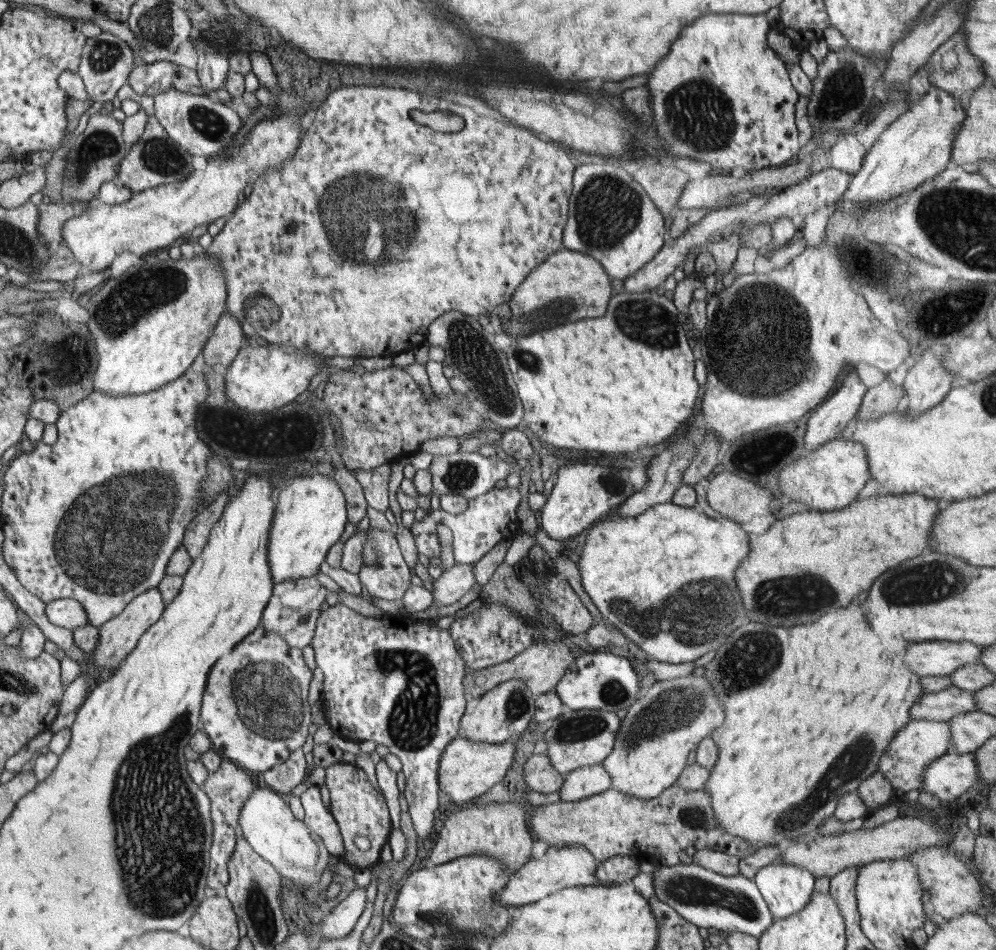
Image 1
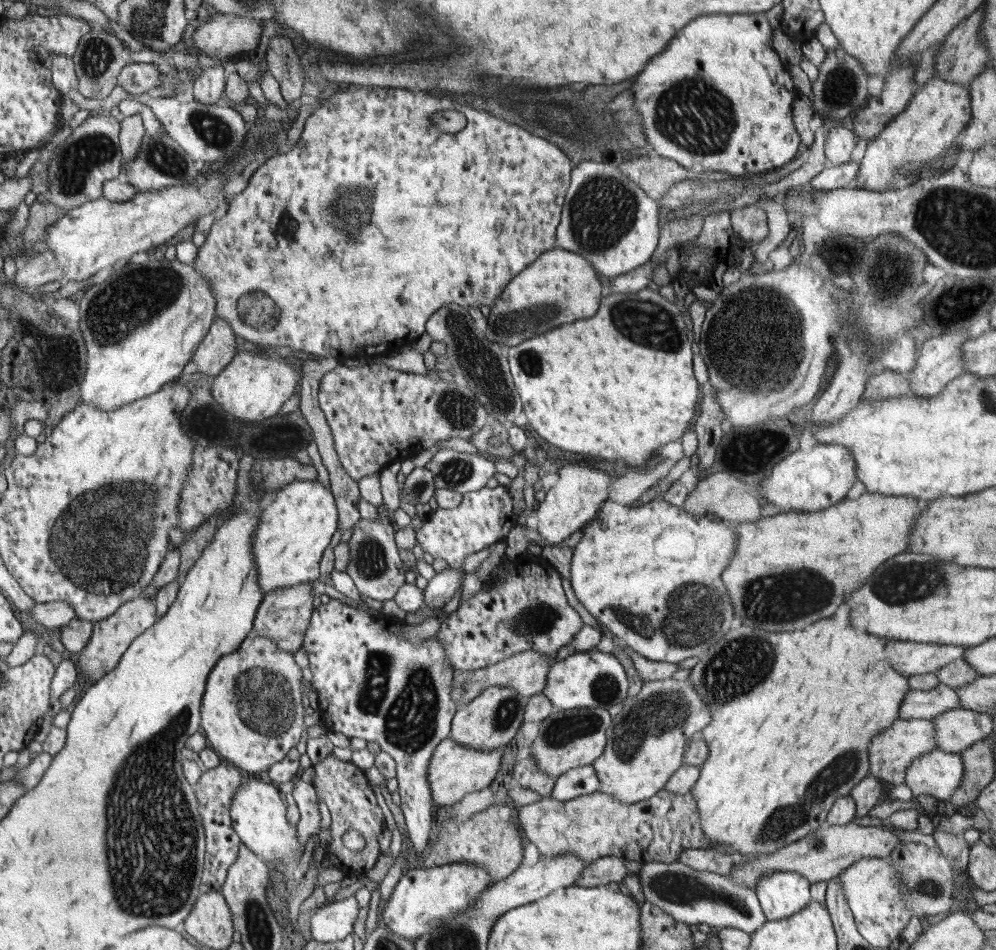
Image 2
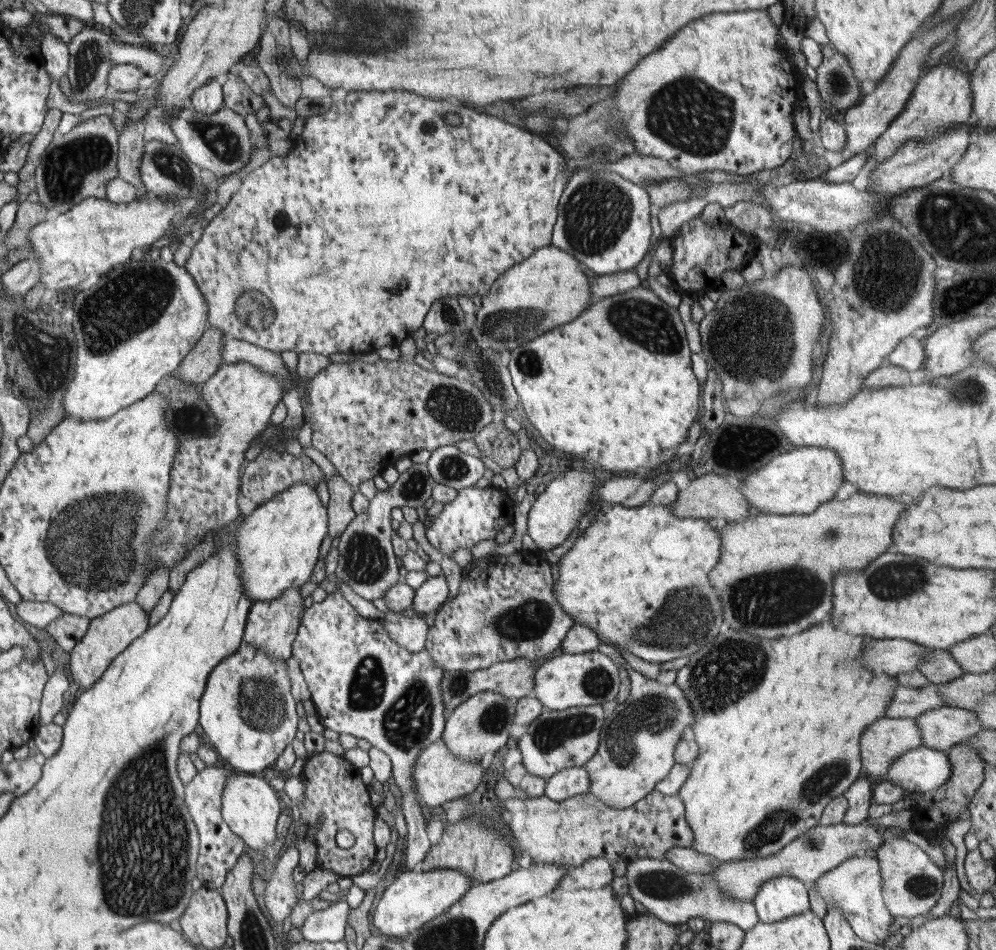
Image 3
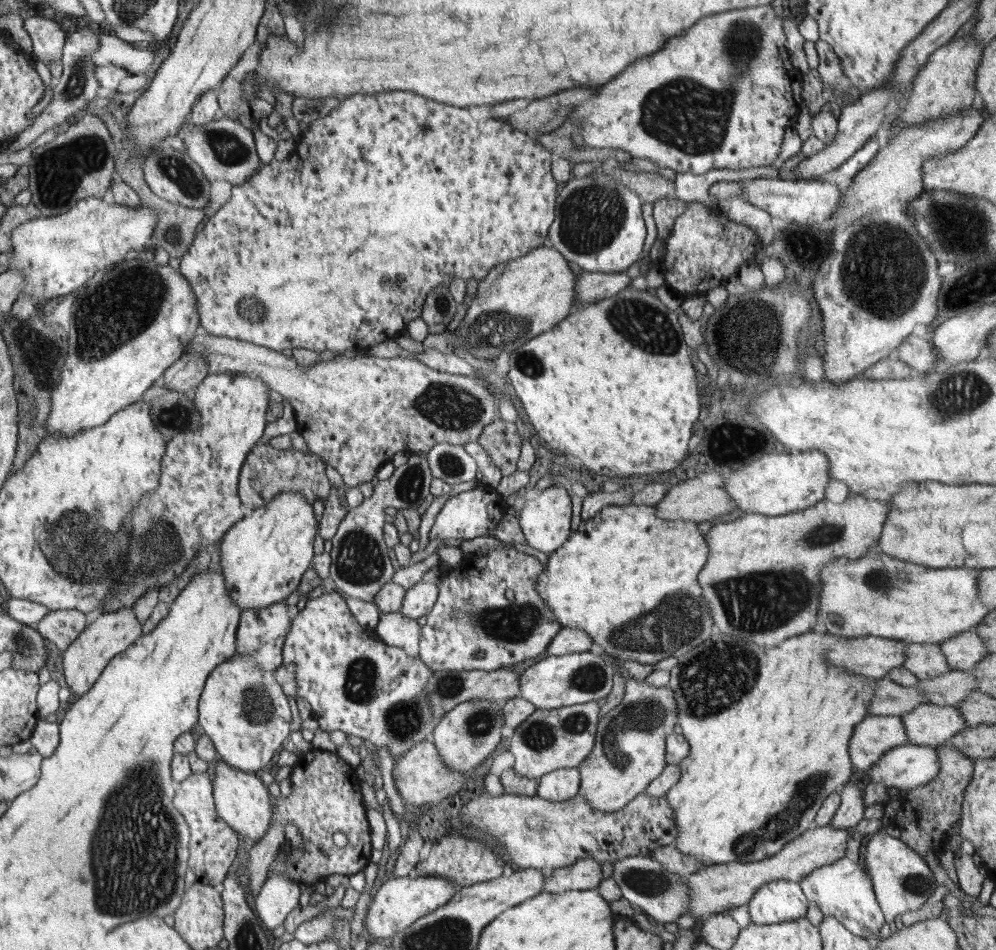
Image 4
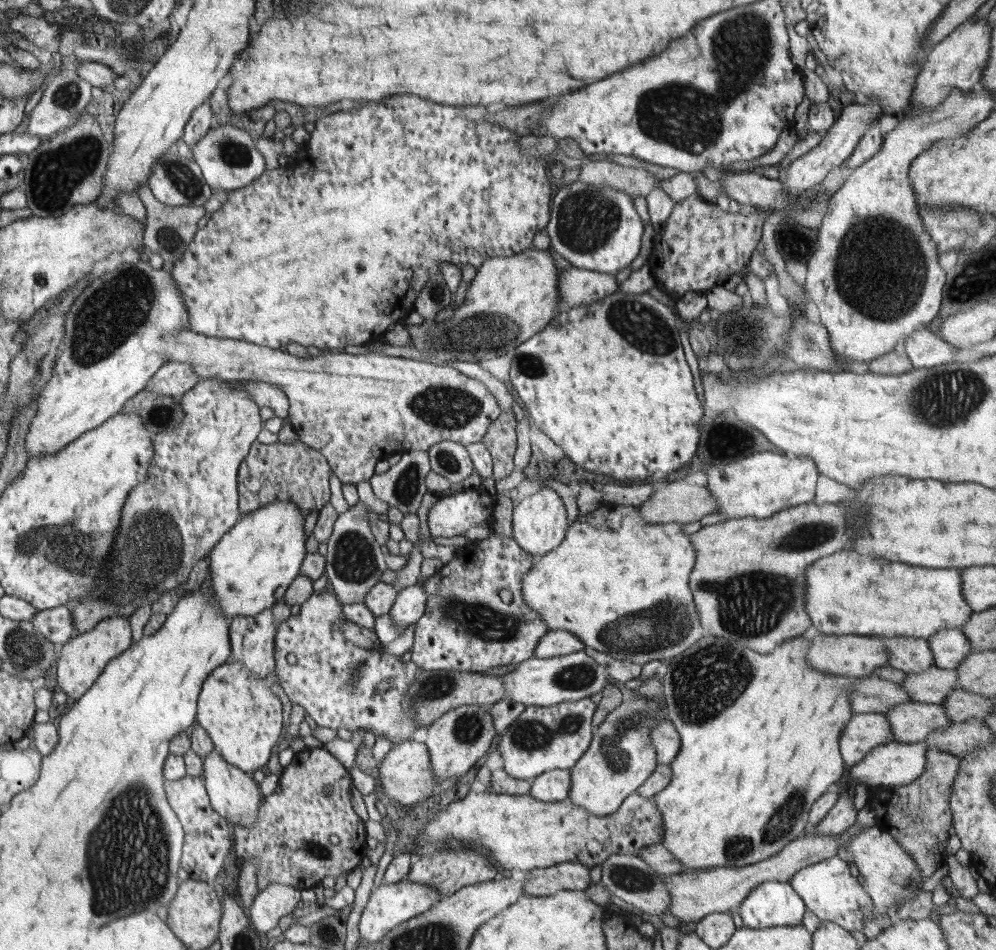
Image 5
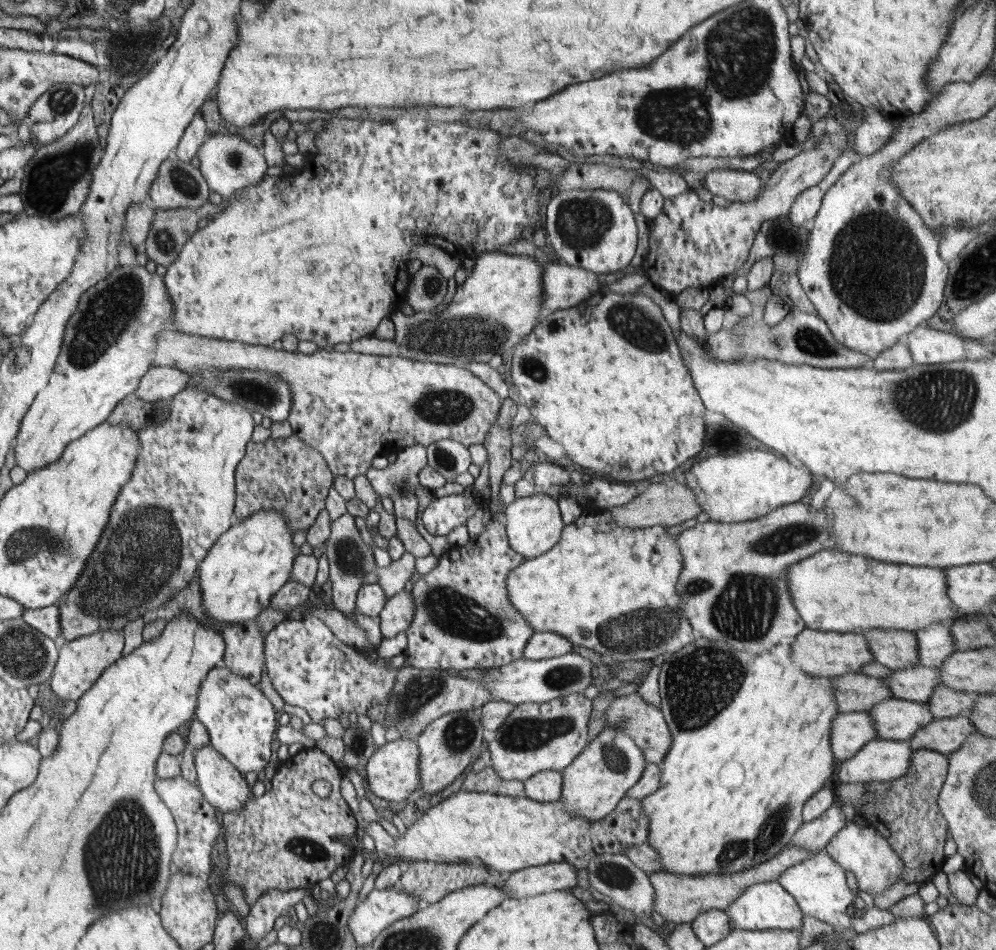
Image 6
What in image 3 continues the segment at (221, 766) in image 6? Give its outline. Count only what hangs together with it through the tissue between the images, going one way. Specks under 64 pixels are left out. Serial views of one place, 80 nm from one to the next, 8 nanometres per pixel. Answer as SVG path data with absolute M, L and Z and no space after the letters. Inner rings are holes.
M235 772L227 778L222 800L221 813L226 824L246 844L247 848L265 850L271 842L283 841L283 835L278 831L277 824L284 807L274 788L268 785L264 775L238 775Z

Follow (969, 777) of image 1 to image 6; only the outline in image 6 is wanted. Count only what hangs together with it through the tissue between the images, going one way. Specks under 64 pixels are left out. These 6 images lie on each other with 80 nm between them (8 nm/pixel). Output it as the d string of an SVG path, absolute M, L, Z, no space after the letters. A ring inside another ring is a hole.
M872 740L856 756L837 762L838 780L842 784L898 780L911 769L914 751L908 741Z

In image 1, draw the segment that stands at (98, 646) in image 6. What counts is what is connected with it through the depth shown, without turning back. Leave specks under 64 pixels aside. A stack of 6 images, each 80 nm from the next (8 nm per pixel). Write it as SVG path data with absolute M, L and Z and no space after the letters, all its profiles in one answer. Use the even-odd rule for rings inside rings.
M154 587L150 591L139 595L137 599L132 600L121 614L100 626L99 642L96 648L91 650L92 664L94 664L91 672L95 675L100 675L101 670L116 670L122 664L122 660L137 647L139 640L141 640L145 632L161 618L166 608L167 606L164 604L164 600L162 600L160 590L158 590L158 587Z

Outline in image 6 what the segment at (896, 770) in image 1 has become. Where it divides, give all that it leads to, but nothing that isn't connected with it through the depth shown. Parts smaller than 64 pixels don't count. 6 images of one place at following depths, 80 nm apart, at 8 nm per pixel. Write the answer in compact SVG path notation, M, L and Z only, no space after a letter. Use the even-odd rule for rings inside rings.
M867 711L839 713L831 724L830 744L836 762L856 756L866 743L877 740L875 724Z

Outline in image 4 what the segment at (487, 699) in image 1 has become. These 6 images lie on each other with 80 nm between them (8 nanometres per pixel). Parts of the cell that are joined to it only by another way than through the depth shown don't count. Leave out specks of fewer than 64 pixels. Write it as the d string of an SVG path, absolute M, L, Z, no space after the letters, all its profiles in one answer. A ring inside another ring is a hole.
M474 699L458 704L441 718L433 730L433 743L437 746L443 761L451 768L471 772L476 764L488 758L499 744L502 744L502 727L505 724L503 705L506 702Z

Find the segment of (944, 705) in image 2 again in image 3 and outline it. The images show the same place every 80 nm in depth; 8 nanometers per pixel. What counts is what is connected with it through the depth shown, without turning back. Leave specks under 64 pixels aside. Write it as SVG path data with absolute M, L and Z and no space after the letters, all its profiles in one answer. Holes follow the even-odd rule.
M929 683L922 688L896 687L891 703L887 706L886 717L914 719L929 710L945 705L939 686Z

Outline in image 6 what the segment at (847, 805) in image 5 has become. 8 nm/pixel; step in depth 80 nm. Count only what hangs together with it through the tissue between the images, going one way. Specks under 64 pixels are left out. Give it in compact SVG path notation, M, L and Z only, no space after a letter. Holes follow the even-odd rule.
M833 803L818 818L803 822L791 838L790 844L809 851L824 852L825 846L834 835L850 822L843 809L844 806L840 803Z

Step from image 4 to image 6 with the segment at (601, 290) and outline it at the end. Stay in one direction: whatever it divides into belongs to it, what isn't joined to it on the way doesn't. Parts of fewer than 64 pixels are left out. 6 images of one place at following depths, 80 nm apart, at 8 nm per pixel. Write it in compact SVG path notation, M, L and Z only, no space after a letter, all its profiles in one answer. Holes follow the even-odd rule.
M562 262L548 264L543 274L543 308L545 313L572 308L602 292L596 273Z

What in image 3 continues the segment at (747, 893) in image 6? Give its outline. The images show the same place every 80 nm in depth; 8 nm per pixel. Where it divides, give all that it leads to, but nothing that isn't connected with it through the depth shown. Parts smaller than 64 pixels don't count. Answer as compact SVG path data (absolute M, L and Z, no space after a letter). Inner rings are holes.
M794 875L763 882L753 898L759 922L772 924L810 909L807 886Z

